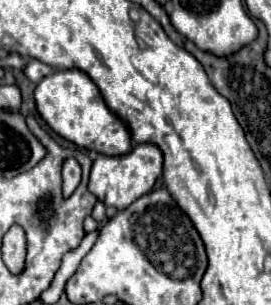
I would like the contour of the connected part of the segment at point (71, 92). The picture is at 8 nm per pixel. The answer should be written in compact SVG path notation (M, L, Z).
M67 69L67 71L55 71L41 79L41 83L35 89L35 103L37 111L45 119L45 123L63 139L75 143L81 149L89 149L107 157L121 157L133 149L131 133L125 121L121 121L107 103L103 101L97 85L89 79L87 73L79 69Z

